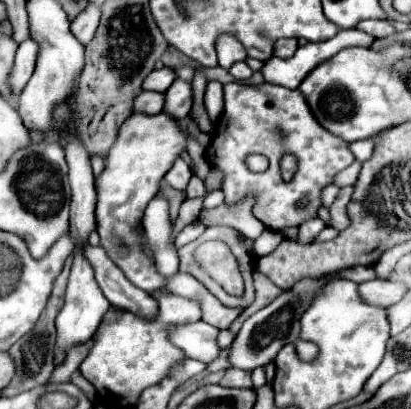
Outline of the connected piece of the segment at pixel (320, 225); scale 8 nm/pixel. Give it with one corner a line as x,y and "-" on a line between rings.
319,217
309,219
307,223
301,223
297,241
299,241
299,243
309,243
309,241
313,241
313,237
315,237
319,231
323,231
325,227
327,227
327,225
325,225
325,221
323,221
323,219
319,219

